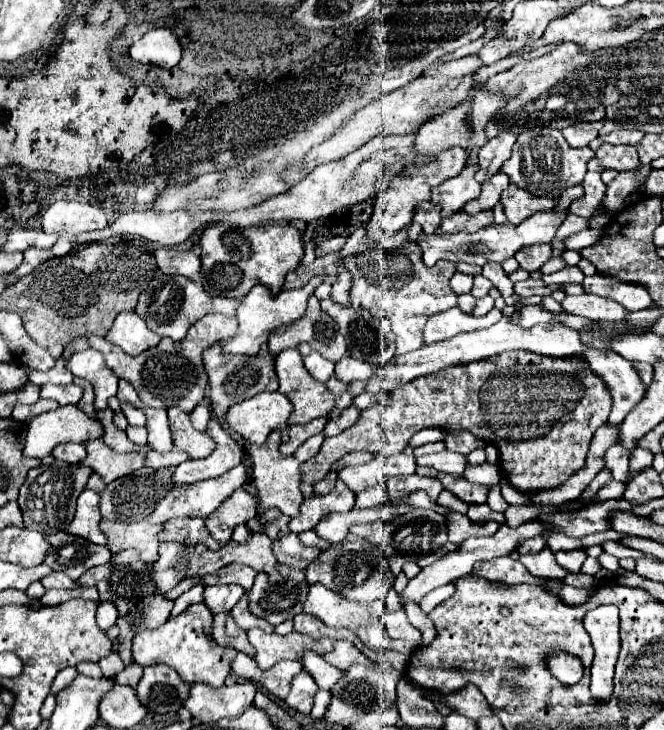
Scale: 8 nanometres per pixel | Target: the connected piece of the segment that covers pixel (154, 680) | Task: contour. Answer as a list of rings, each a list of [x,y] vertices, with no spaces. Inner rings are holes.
[[[147,666],[143,668],[143,676],[137,690],[139,702],[157,714],[177,714],[179,708],[185,704],[189,694],[189,684],[179,678],[179,674],[167,666]]]

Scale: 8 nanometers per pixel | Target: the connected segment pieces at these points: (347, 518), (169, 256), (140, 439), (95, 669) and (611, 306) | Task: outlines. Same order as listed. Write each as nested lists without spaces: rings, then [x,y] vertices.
[[[353,508],[349,512],[337,512],[337,514],[331,514],[327,518],[323,518],[317,526],[315,526],[315,532],[327,540],[329,544],[337,544],[341,542],[349,528],[353,524],[359,524],[359,522],[373,522],[377,520],[379,514],[377,514],[377,508],[367,508],[367,510],[359,510],[359,508]]]
[[[159,248],[159,250],[155,250],[155,258],[157,258],[157,266],[161,268],[163,274],[181,274],[193,282],[203,282],[201,260],[191,250],[183,252],[183,250]]]
[[[127,428],[125,430],[127,432],[127,438],[131,440],[131,442],[135,442],[135,444],[139,444],[139,446],[145,446],[147,444],[147,430],[145,428]]]
[[[81,662],[81,664],[76,667],[79,674],[92,678],[103,678],[103,672],[101,672],[99,664],[93,664],[93,662]]]
[[[595,294],[565,296],[561,306],[567,308],[569,314],[589,316],[595,320],[621,321],[629,314],[629,310],[623,308],[619,302],[609,300],[609,298],[601,298]]]

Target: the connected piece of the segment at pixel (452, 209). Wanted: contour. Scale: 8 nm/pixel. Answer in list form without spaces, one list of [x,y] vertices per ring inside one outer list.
[[[465,166],[459,176],[449,178],[441,182],[439,186],[433,186],[431,190],[431,202],[441,204],[443,208],[443,218],[453,216],[455,212],[461,210],[461,206],[481,194],[481,184],[473,178],[475,168]]]

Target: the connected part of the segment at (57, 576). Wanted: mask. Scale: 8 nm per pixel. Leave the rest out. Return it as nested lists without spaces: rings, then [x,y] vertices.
[[[51,572],[51,574],[43,576],[43,578],[41,578],[41,584],[43,584],[45,588],[75,588],[75,586],[77,586],[77,584],[75,584],[67,574],[63,574],[63,572]]]

